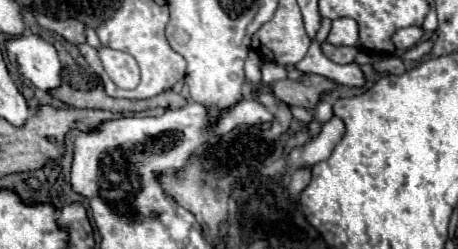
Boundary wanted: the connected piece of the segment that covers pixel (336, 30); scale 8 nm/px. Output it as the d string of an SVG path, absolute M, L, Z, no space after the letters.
M334 19L326 39L332 45L358 45L358 23L354 19Z

